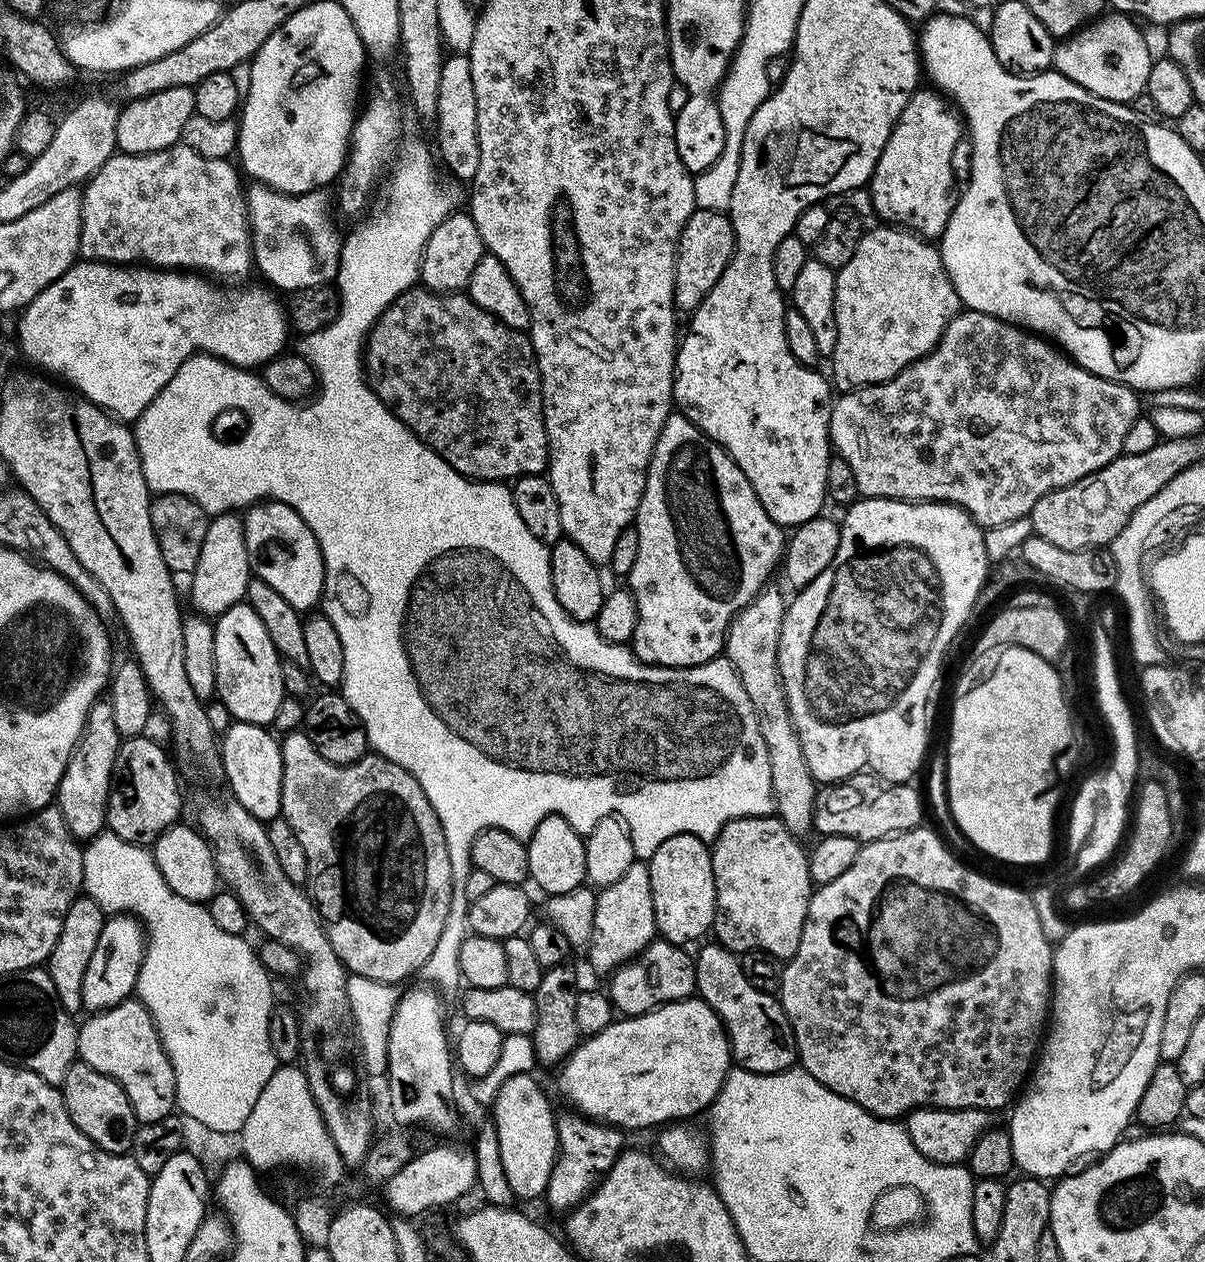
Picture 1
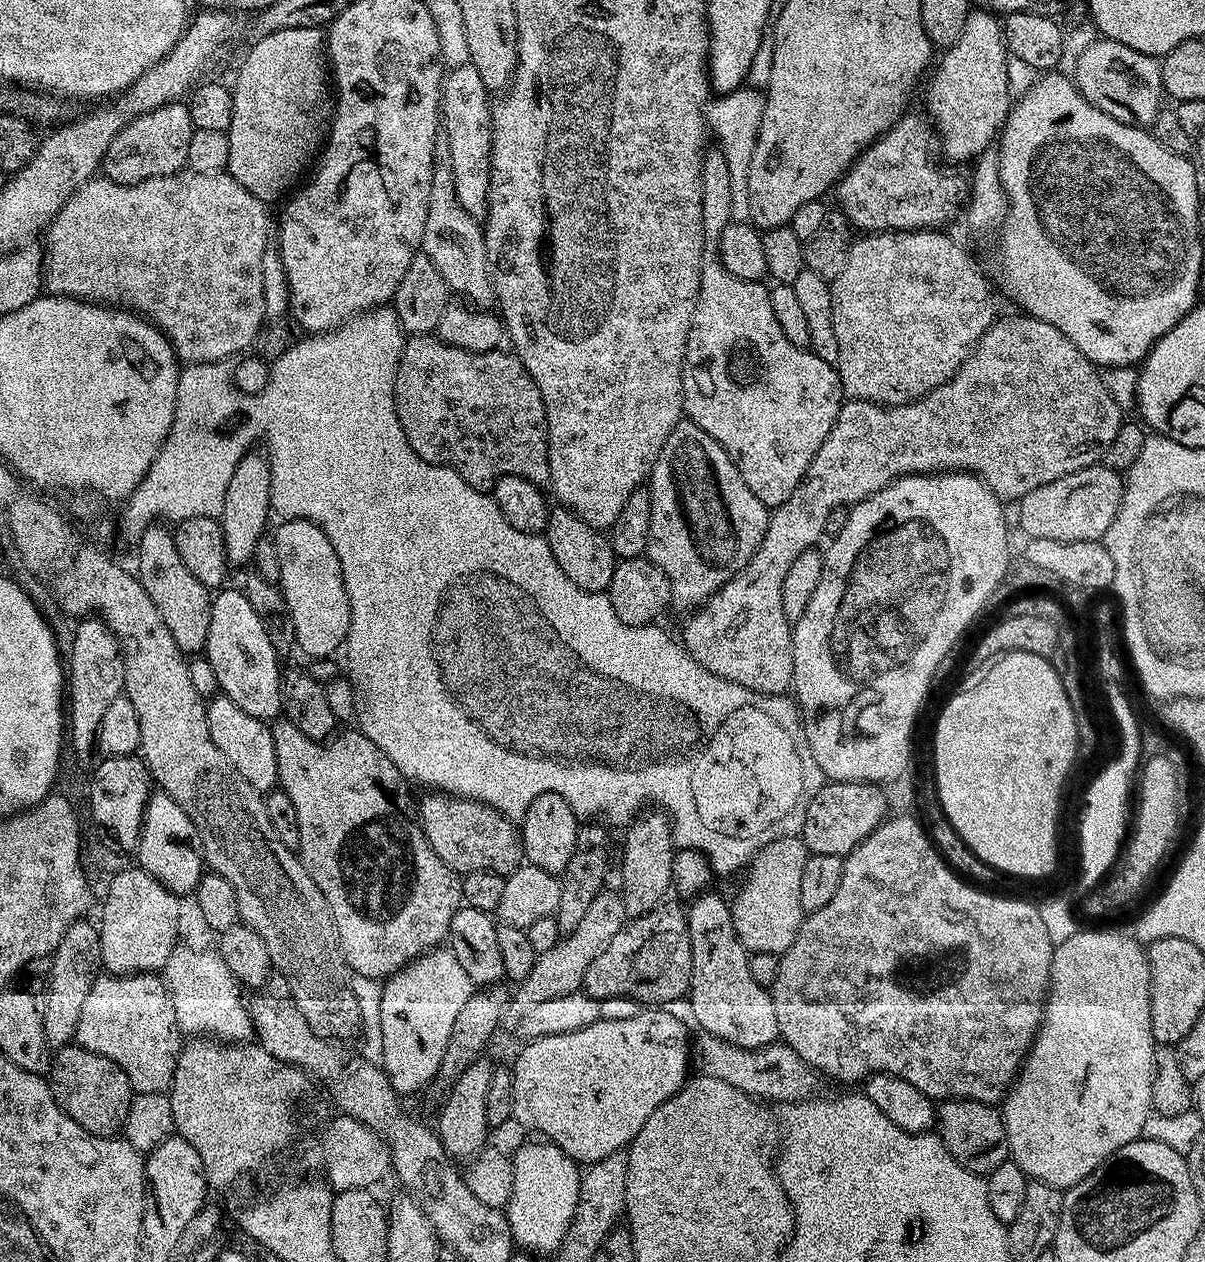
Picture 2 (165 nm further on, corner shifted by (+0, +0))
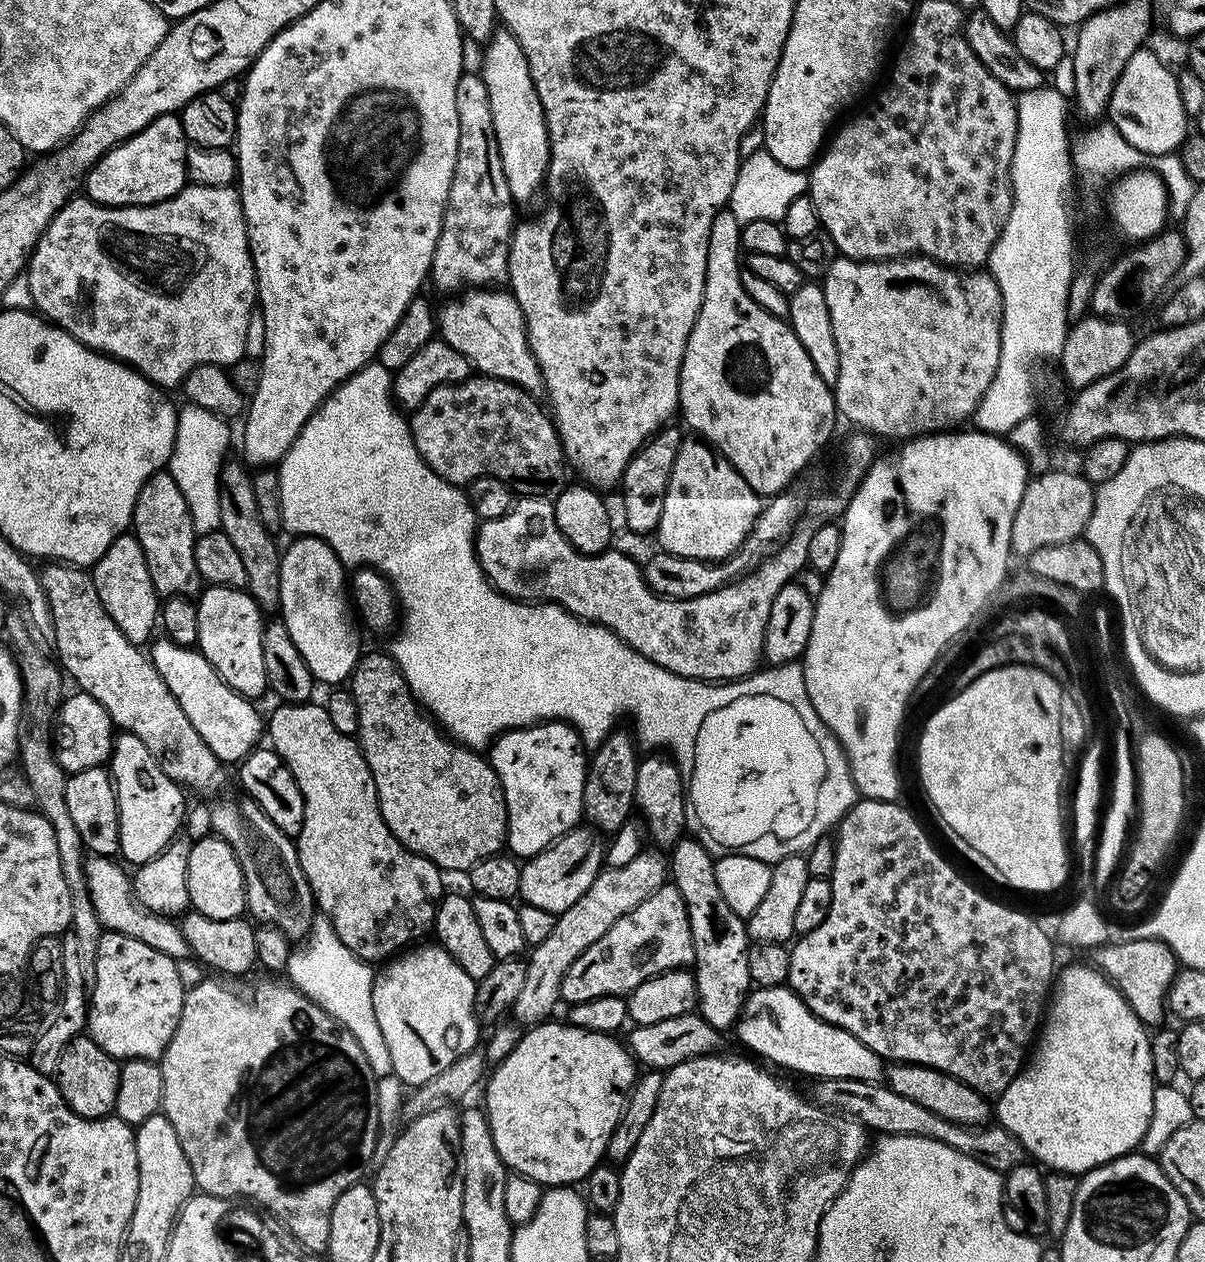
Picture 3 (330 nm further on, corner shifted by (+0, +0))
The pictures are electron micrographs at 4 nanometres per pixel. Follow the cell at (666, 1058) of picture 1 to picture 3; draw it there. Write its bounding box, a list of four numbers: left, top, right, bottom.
[482,1022,638,1186]

